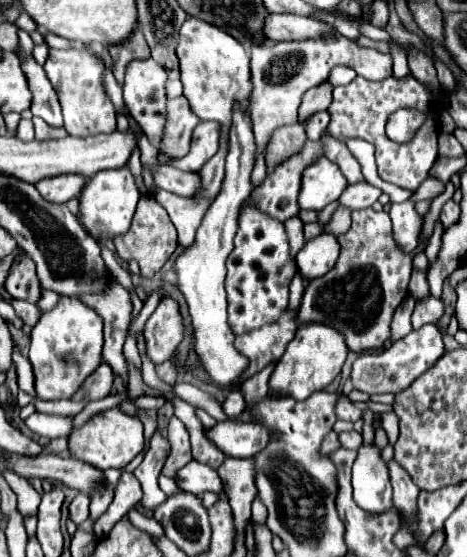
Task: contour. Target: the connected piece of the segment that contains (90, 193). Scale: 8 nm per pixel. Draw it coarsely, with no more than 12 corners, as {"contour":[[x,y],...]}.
{"contour":[[127,167],[99,171],[79,195],[97,241],[129,229],[139,197]]}

